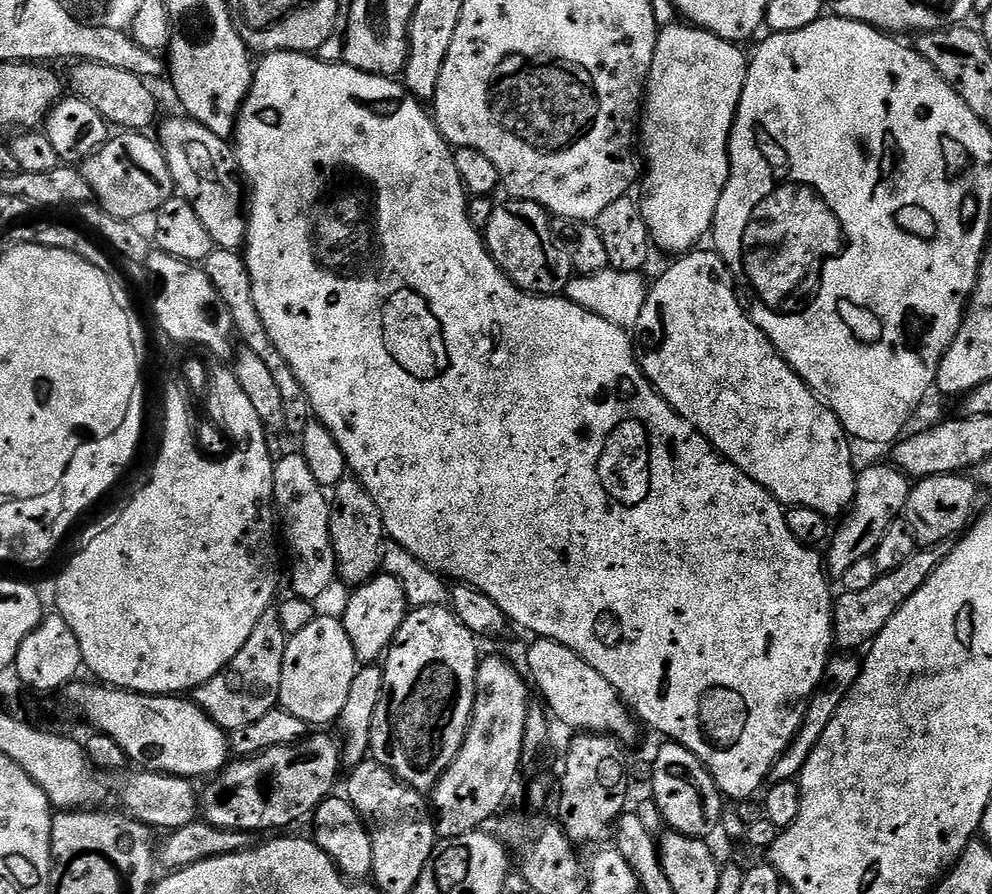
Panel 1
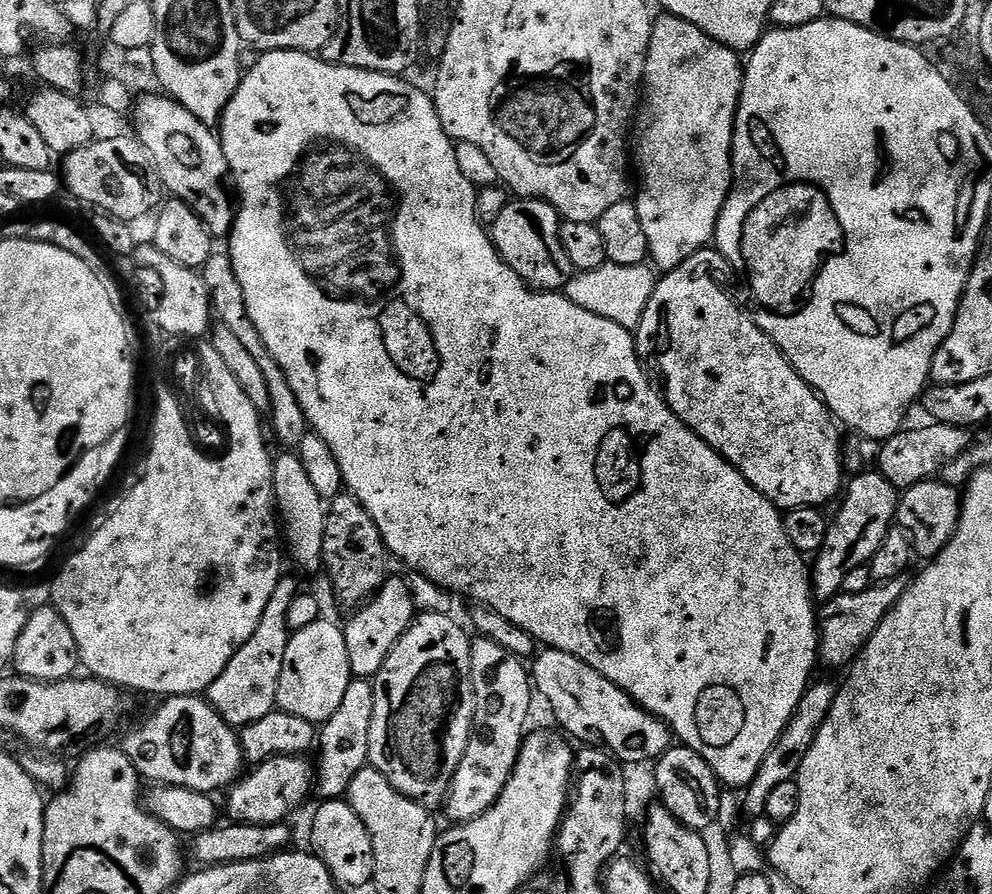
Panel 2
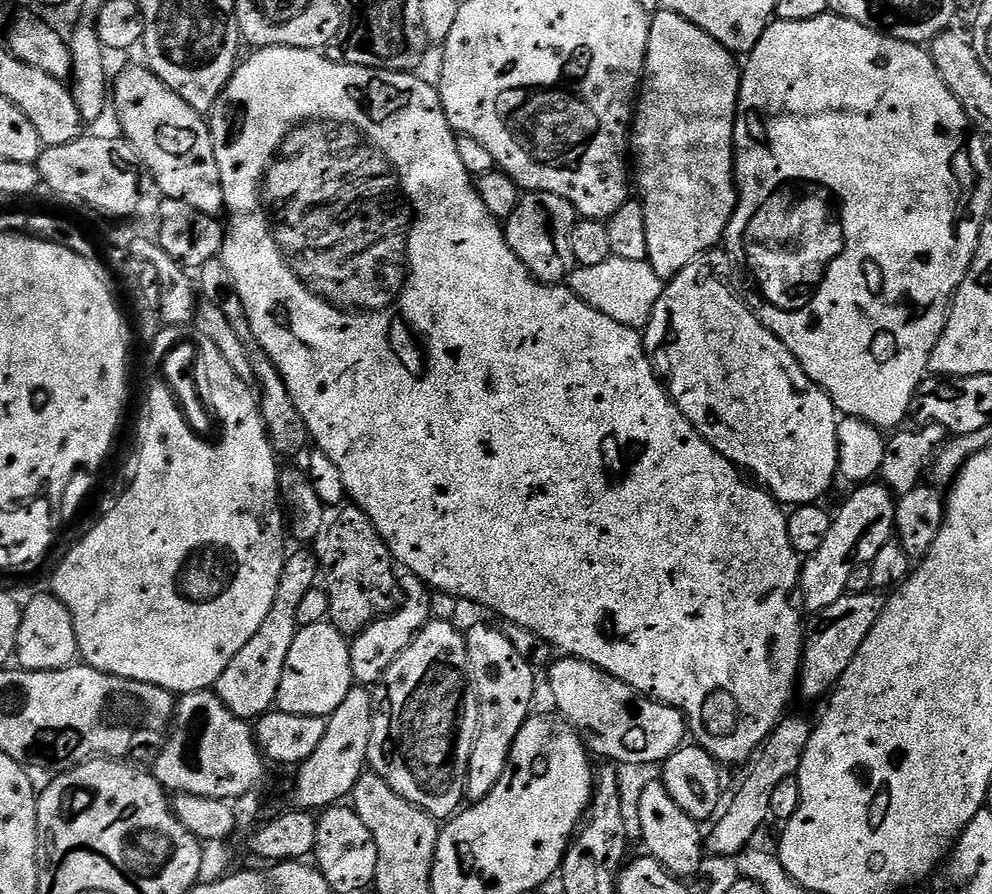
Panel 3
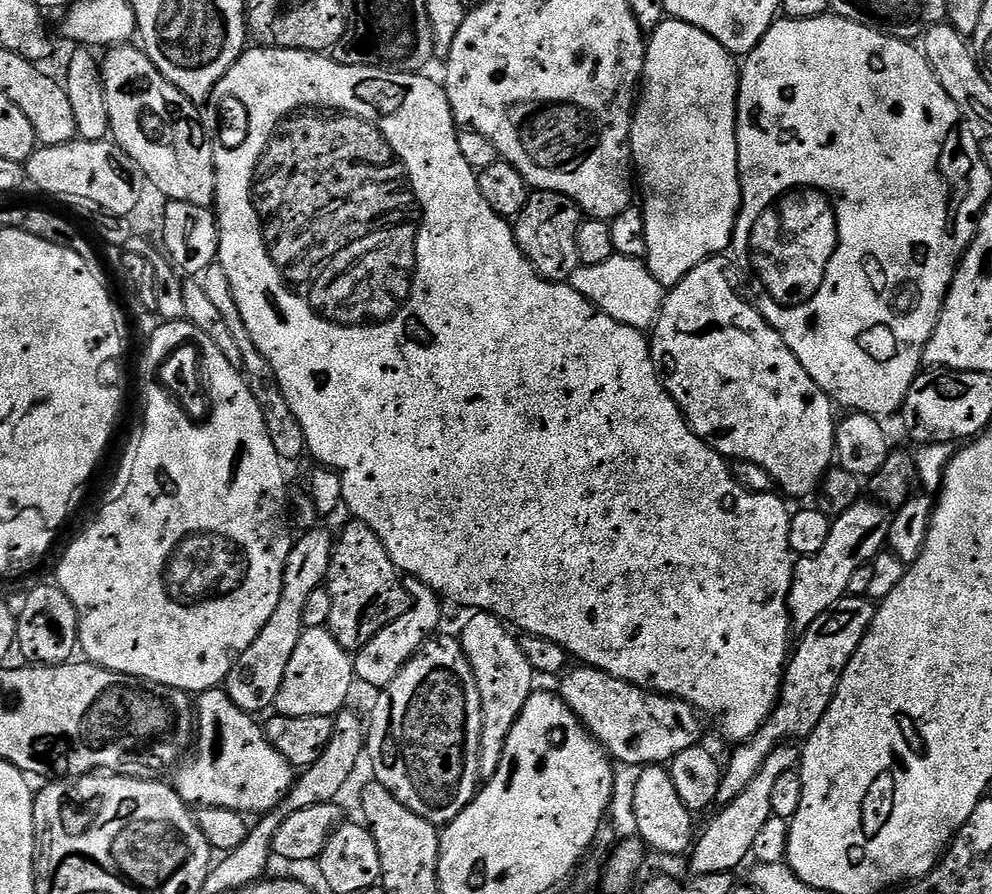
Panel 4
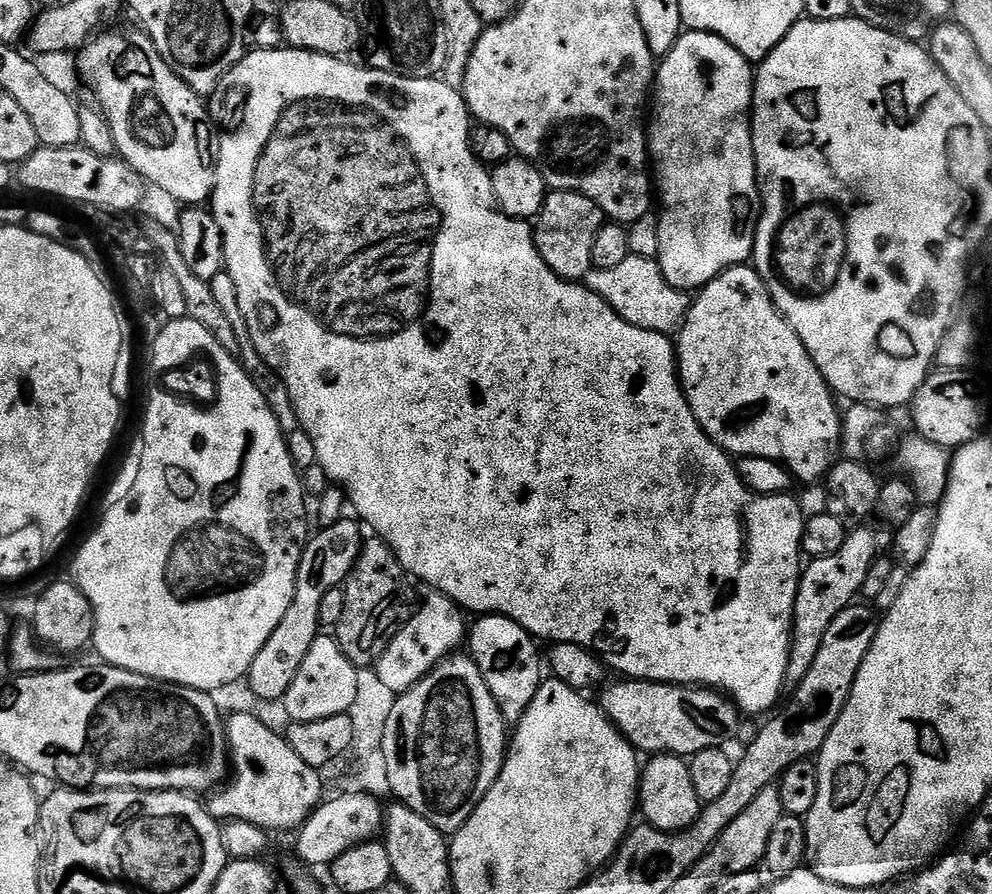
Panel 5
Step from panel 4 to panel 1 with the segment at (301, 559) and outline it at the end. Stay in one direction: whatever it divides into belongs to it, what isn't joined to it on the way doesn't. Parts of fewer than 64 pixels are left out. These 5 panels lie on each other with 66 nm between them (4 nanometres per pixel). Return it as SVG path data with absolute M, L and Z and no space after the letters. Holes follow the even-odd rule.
M275 607L266 610L254 626L254 634L246 638L246 646L234 654L234 658L210 682L195 689L194 702L211 720L225 732L231 733L250 722L258 722L280 702L282 686L282 658L286 658L288 637L282 630L279 611Z

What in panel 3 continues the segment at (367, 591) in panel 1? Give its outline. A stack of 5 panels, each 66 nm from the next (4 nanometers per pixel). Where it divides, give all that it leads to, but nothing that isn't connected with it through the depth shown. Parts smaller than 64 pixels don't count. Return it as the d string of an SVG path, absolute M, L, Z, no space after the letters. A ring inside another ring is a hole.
M411 574L399 577L398 588L402 593L396 611L388 616L382 616L373 624L369 624L357 634L351 637L348 649L350 650L350 666L352 667L352 678L357 685L373 686L383 681L386 670L410 646L412 639L419 634L432 616L430 589L428 585Z

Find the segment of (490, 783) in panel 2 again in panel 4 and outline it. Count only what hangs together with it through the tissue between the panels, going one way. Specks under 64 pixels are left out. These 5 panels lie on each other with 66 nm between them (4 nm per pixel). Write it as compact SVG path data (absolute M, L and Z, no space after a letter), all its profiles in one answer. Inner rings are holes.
M476 612L469 616L472 617L465 622L464 633L459 633L458 639L462 654L472 667L480 691L484 719L480 739L480 779L487 782L498 770L506 738L533 694L534 673L530 662L526 662L526 654L522 654L519 639L509 625L493 616L491 612Z

